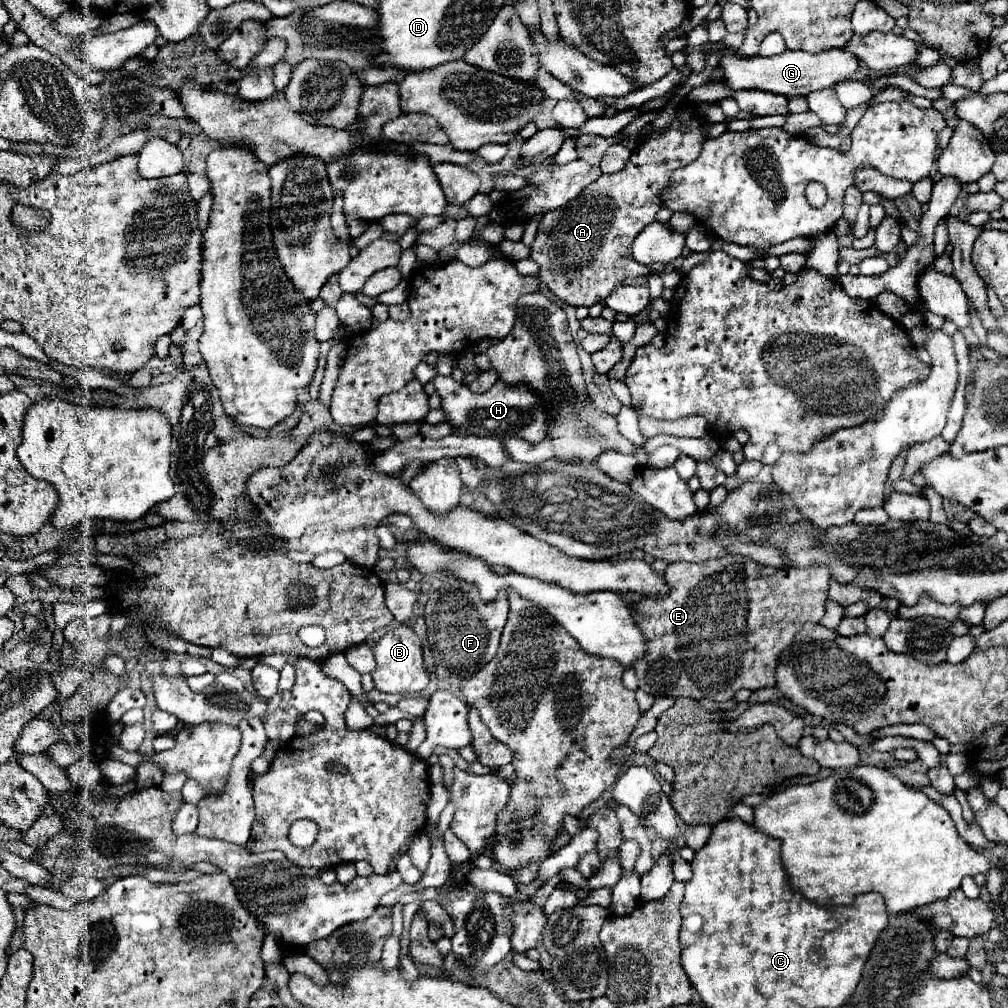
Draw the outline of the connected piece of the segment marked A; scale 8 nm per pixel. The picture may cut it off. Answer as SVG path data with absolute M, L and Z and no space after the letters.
M680 103L670 127L656 139L646 137L622 171L602 175L568 205L548 211L542 217L536 241L530 247L530 259L538 263L538 279L556 299L572 307L592 307L596 303L604 303L606 295L614 293L620 285L646 285L650 269L634 263L630 243L656 219L656 213L662 209L658 207L658 191L666 187L670 171L686 167L686 163L692 163L700 155L706 137L702 123L698 123L704 119L698 113L700 111L696 107Z

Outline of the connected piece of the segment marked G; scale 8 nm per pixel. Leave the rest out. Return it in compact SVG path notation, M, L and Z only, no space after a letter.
M722 41L718 43L704 43L702 51L706 57L718 55L718 67L722 71L722 81L732 89L760 89L760 91L770 91L786 97L794 95L808 95L810 91L818 89L832 89L836 83L856 75L860 71L860 59L848 53L846 49L830 49L830 51L820 51L820 53L808 53L808 51L784 51L774 57L760 57L754 55L750 59L742 59L736 49L726 47Z

